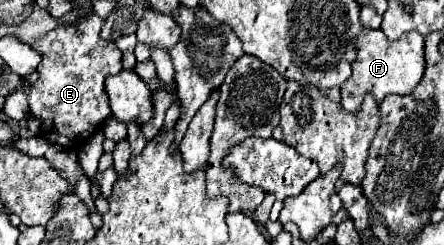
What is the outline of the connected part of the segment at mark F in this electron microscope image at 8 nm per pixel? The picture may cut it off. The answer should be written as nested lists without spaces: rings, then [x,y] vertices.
[[[362,29],[356,41],[358,59],[352,63],[352,75],[346,81],[342,91],[342,107],[348,113],[358,113],[364,97],[372,93],[376,103],[380,103],[386,95],[408,95],[420,83],[424,75],[424,37],[416,31],[406,33],[398,41],[388,41],[380,29]]]

